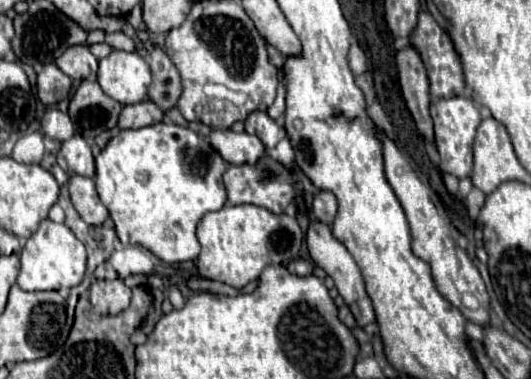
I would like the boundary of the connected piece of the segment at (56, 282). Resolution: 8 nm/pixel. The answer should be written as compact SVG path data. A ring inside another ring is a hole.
M42 220L40 222L38 230L28 238L26 246L22 248L20 262L22 262L22 268L20 268L20 274L18 274L18 286L22 290L32 290L32 292L52 292L52 290L58 292L68 302L68 314L70 314L70 310L72 310L72 314L75 314L75 308L81 292L88 290L95 279L93 272L88 276L87 251L84 244L72 234L72 230L66 224L56 224L52 220Z

